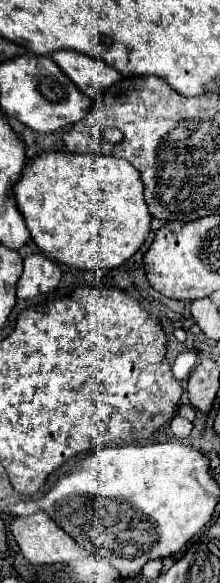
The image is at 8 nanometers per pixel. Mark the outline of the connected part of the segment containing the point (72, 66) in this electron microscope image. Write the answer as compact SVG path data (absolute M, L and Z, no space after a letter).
M56 51L52 53L52 59L86 95L92 95L92 89L106 91L110 85L122 79L114 67L108 67L104 61L80 55L76 51Z

